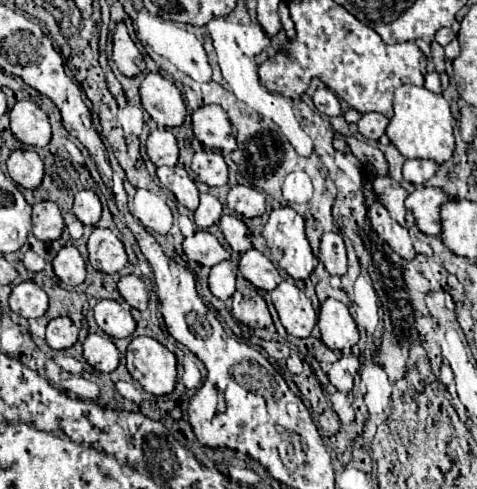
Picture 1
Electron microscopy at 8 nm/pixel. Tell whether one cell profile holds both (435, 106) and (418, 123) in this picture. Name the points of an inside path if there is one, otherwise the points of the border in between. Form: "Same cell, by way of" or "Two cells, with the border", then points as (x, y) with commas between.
Same cell, by way of (428, 114)

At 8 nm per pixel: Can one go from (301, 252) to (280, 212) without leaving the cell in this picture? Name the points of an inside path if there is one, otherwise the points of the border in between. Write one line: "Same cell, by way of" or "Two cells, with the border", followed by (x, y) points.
Same cell, by way of (299, 243)

